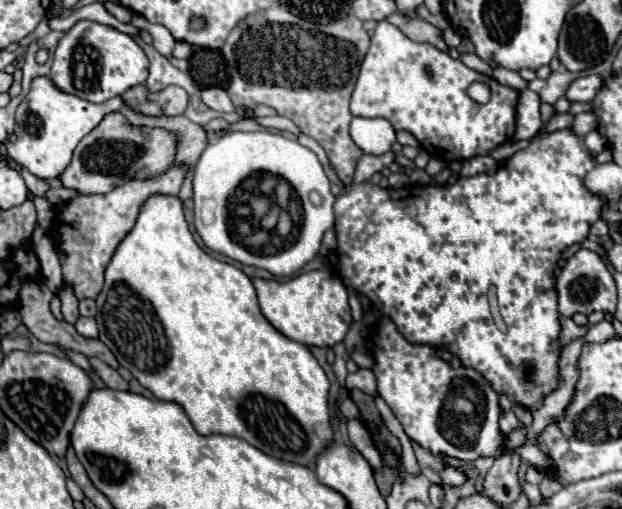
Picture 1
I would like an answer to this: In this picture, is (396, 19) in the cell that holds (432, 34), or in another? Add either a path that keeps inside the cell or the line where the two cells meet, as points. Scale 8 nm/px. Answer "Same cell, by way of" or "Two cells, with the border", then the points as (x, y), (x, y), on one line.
Same cell, by way of (414, 28)

